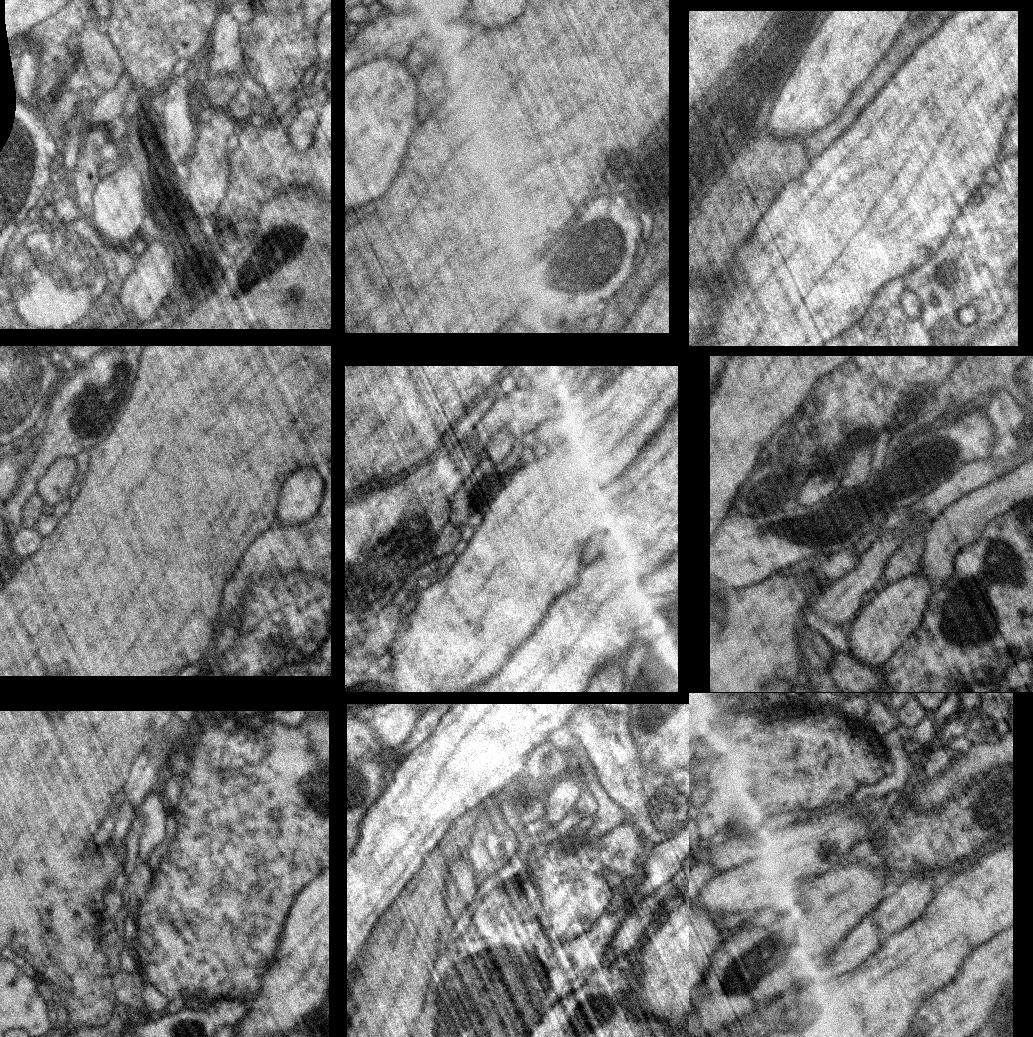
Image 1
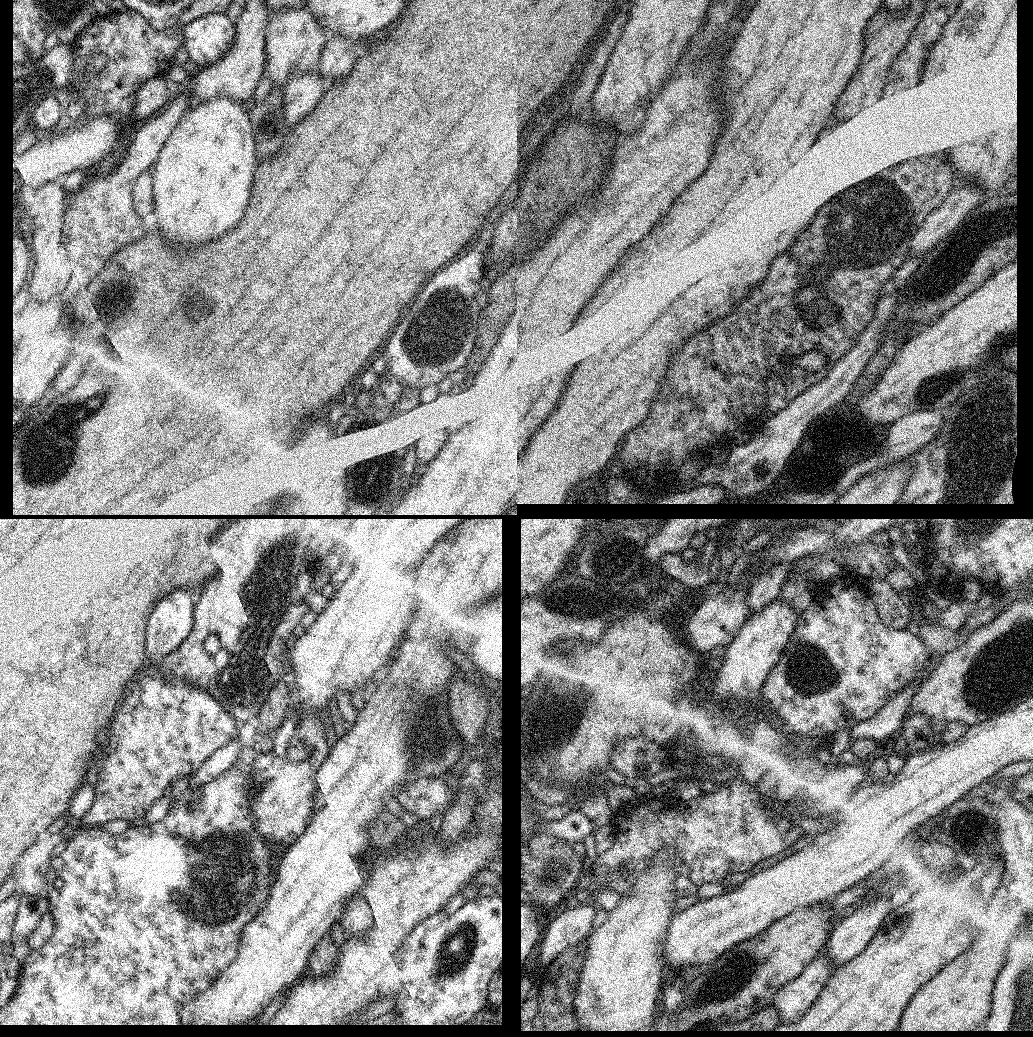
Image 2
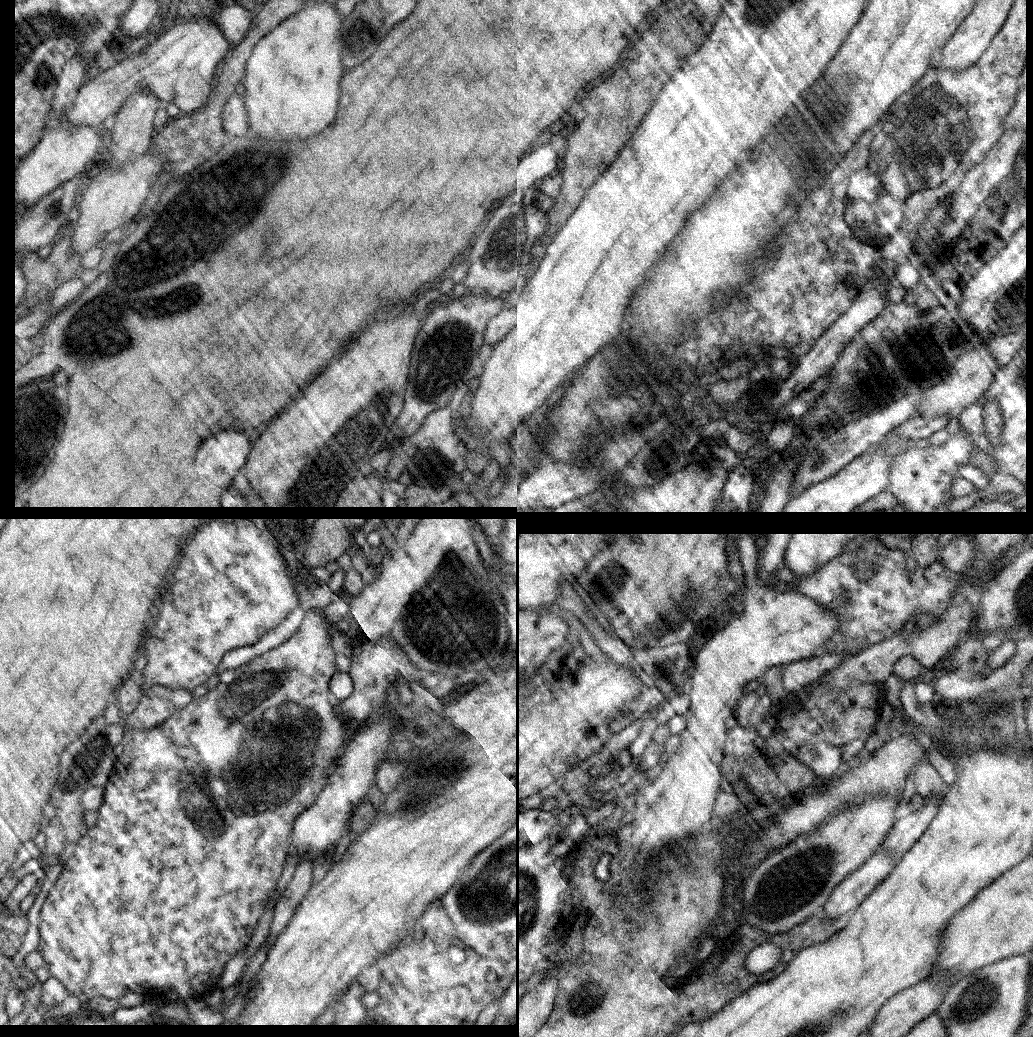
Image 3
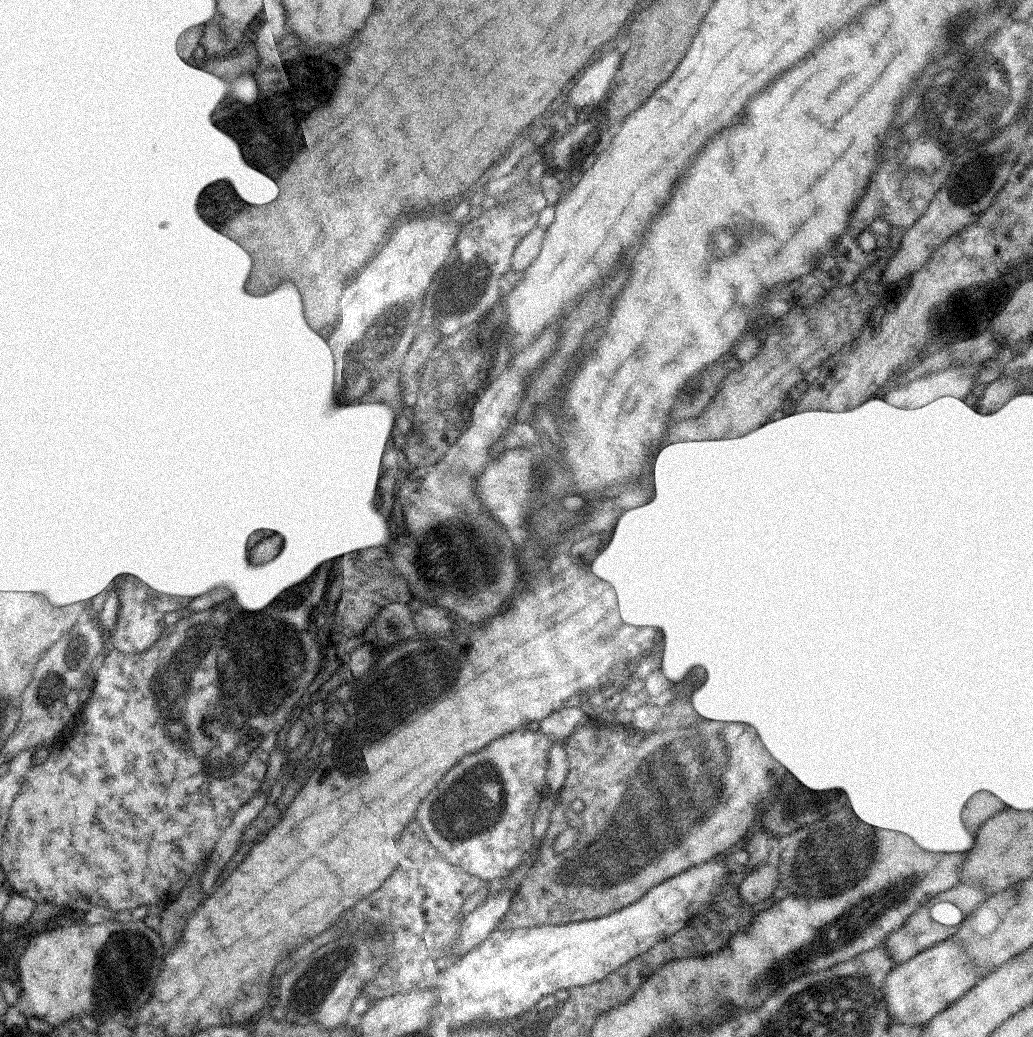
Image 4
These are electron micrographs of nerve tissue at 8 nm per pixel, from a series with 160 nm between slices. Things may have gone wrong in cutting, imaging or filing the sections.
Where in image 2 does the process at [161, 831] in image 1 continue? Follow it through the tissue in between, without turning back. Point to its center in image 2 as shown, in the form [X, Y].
[32, 908]

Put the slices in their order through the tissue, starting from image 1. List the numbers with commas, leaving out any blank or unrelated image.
1, 2, 3, 4

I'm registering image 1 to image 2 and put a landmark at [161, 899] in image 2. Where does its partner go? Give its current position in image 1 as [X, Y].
[272, 796]

